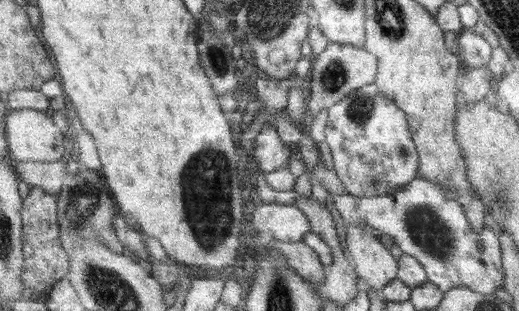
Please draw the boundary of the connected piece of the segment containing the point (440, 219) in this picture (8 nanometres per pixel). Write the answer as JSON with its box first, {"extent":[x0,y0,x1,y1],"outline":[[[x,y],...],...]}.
{"extent":[332,177,503,295],"outline":[[[416,177],[391,194],[353,197],[332,195],[334,208],[344,225],[367,224],[388,234],[400,252],[414,258],[425,270],[427,281],[440,292],[462,286],[478,294],[492,295],[503,285],[501,251],[488,228],[476,232],[457,200],[445,195],[438,183]]]}

